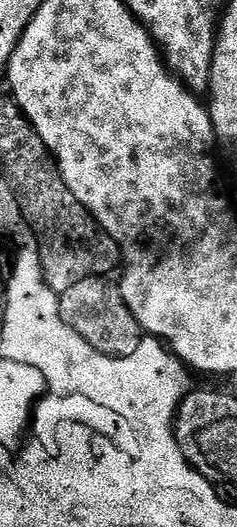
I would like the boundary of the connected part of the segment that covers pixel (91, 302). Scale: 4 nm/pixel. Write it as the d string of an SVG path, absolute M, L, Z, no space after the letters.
M92 277L81 281L75 287L68 286L64 290L66 292L59 295L59 308L65 325L72 327L78 335L85 333L85 337L95 339L103 333L105 327L109 329L109 325L111 325L113 343L97 343L97 345L93 345L93 349L97 349L102 355L107 355L111 359L124 359L137 353L137 349L145 337L145 331L141 323L139 327L140 316L123 300L122 290L116 284L114 287L113 284L106 283L107 281L103 277Z

